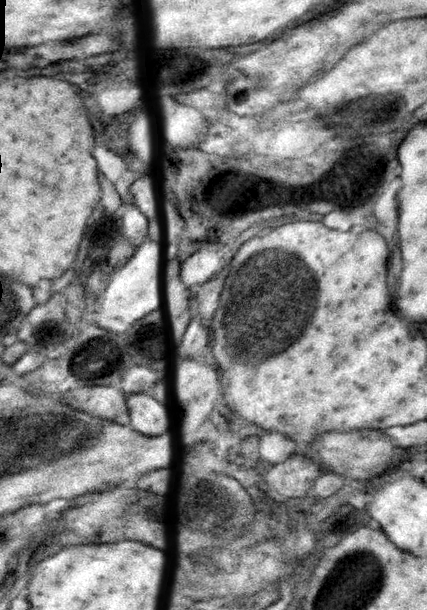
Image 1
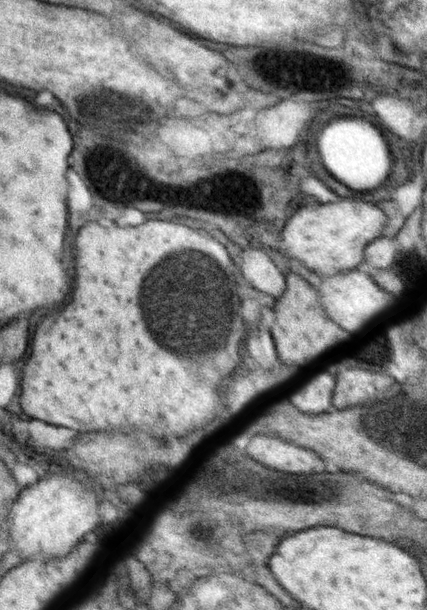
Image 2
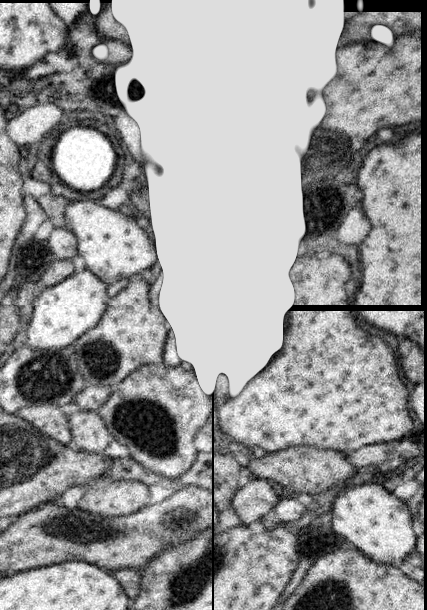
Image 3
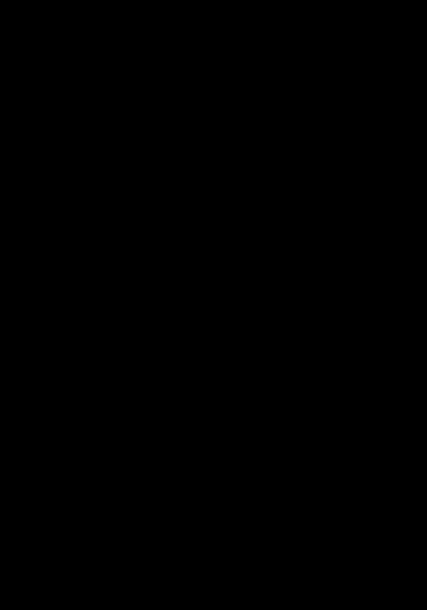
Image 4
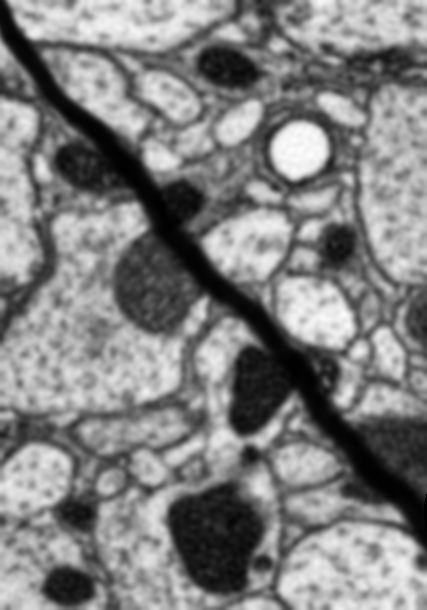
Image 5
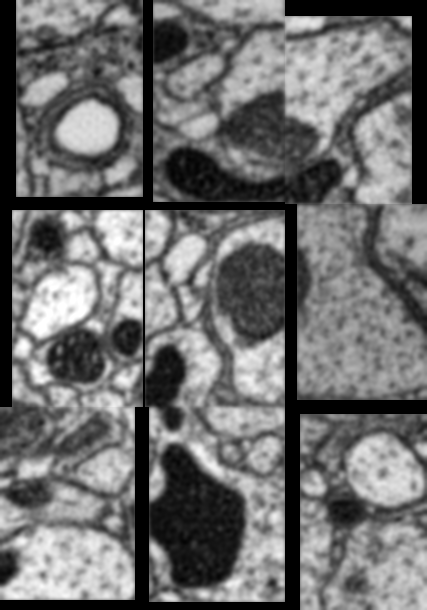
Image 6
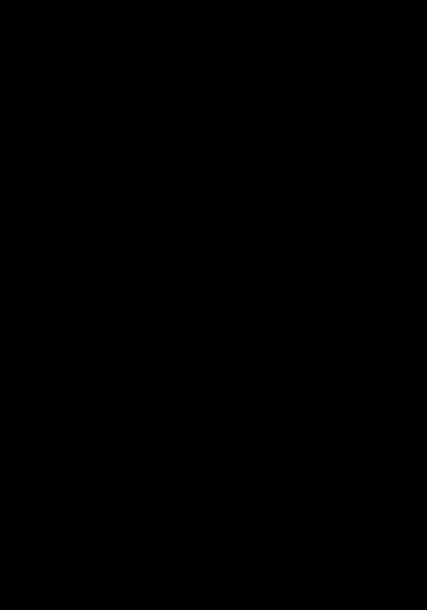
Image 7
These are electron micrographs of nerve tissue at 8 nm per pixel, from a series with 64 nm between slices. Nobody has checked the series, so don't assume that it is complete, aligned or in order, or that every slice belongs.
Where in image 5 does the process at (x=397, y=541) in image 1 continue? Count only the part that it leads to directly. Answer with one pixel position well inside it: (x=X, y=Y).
(x=37, y=476)

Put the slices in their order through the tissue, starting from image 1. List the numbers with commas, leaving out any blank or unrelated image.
1, 2, 3, 5, 6

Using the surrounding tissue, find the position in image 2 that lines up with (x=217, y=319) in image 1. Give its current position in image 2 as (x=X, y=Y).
(x=239, y=327)

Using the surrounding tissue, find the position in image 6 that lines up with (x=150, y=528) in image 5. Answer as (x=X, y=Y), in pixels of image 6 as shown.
(x=267, y=515)

